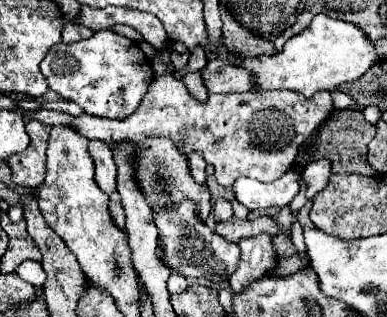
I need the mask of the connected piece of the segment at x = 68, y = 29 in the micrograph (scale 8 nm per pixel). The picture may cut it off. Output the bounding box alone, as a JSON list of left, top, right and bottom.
[62,23,94,43]

